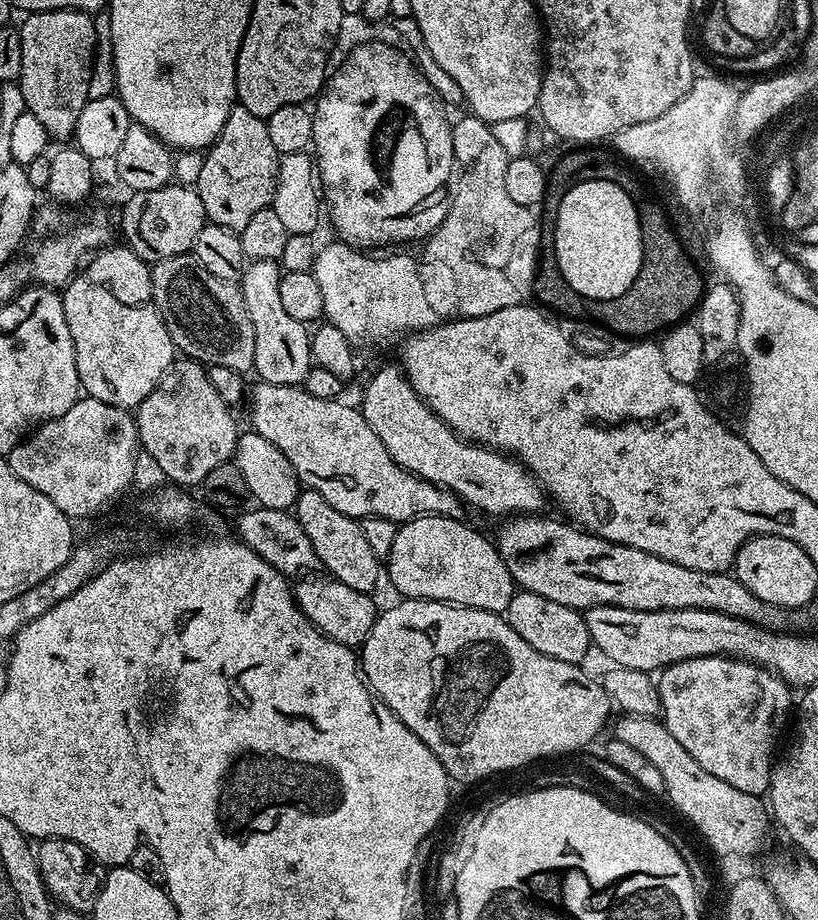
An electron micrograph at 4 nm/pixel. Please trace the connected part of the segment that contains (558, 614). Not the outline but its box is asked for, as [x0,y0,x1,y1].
[506,590,593,665]

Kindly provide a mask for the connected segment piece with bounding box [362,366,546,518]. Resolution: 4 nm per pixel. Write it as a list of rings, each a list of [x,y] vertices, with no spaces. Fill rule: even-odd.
[[[399,367],[380,368],[373,374],[372,381],[364,388],[362,411],[366,422],[370,422],[370,430],[382,438],[382,446],[386,446],[390,458],[394,458],[398,466],[426,482],[450,489],[469,509],[477,508],[480,512],[489,512],[499,518],[508,518],[513,514],[536,514],[543,509],[540,507],[546,501],[546,493],[540,487],[539,480],[519,460],[494,448],[462,439],[455,430],[442,422],[442,418],[438,418],[425,406]]]

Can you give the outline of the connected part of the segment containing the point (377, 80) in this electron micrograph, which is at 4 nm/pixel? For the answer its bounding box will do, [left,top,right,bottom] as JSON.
[311,40,454,250]

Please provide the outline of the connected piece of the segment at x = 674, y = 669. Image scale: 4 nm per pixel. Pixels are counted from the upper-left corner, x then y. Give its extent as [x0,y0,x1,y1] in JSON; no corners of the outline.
[658,656,794,797]

